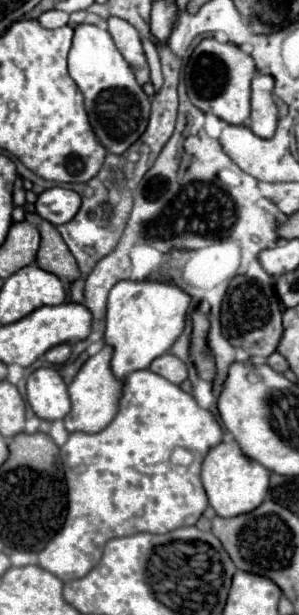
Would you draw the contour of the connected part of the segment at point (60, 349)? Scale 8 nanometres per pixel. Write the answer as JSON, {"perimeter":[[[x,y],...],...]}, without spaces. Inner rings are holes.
{"perimeter":[[[67,342],[53,346],[53,348],[45,354],[45,358],[47,358],[51,364],[63,364],[63,362],[69,360],[69,356],[71,356],[71,344],[67,344]]]}

